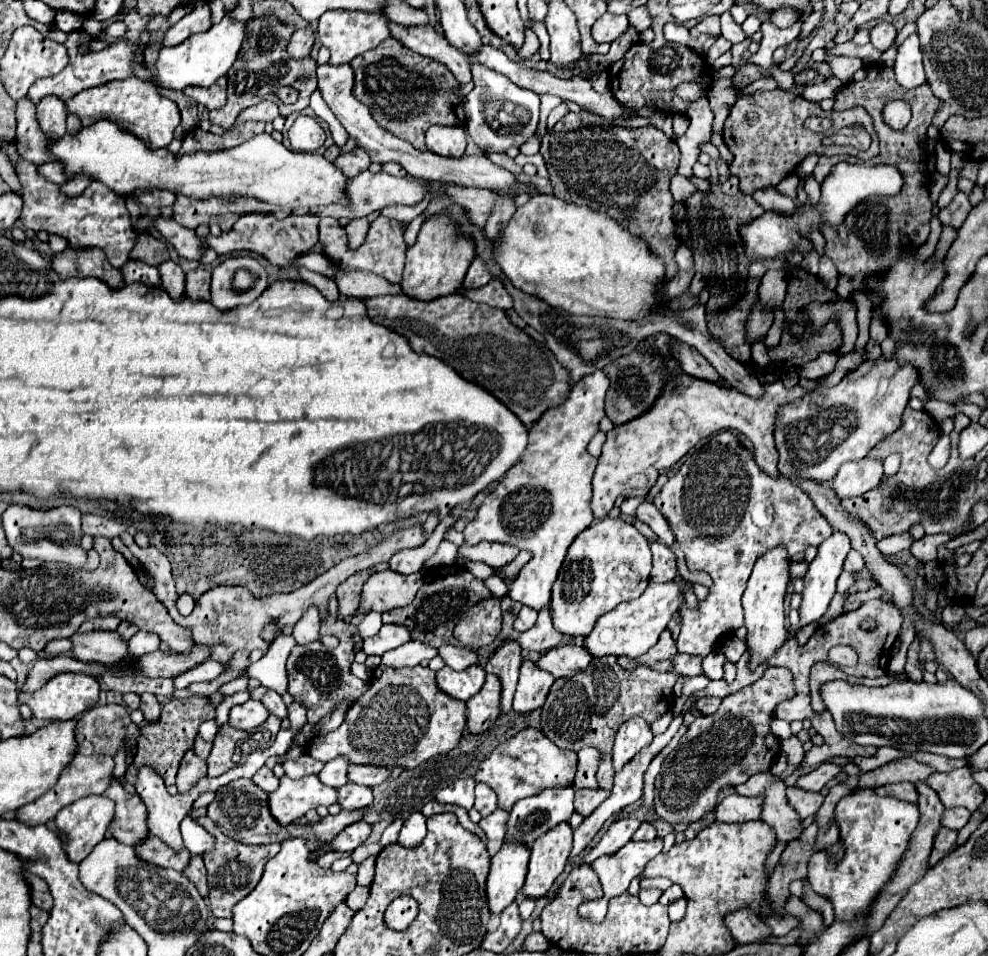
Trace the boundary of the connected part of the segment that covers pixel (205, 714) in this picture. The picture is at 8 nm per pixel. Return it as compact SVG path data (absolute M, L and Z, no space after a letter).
M187 697L187 699L171 699L163 705L161 719L155 725L147 725L141 729L139 741L137 741L137 753L135 753L135 765L149 765L161 773L165 779L167 791L171 795L177 793L175 787L175 773L179 769L179 763L187 749L193 747L193 739L199 731L199 725L207 719L215 719L215 707L207 697Z

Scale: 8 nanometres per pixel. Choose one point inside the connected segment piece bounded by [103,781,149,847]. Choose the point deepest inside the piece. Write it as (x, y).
(129, 825)

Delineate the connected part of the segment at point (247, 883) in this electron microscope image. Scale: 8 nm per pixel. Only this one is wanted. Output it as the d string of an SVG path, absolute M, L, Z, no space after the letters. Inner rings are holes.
M197 817L195 821L201 827L205 827L209 835L215 837L215 845L203 853L205 867L207 867L207 883L209 883L209 909L211 909L213 917L231 917L233 905L257 887L257 883L263 875L265 863L277 855L279 845L277 843L273 843L273 845L243 845L243 843L237 843L237 841L231 841L229 837L225 837L209 817Z

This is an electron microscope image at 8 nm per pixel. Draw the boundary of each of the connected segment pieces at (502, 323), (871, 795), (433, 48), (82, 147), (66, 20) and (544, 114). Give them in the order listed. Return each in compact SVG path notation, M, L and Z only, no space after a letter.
M459 293L423 303L407 295L385 295L365 299L367 315L377 325L399 333L415 353L427 353L441 359L467 381L495 395L519 421L529 427L551 405L557 405L567 391L567 375L555 355L515 327L503 309L475 303Z
M865 789L837 803L835 821L841 831L841 841L845 843L845 857L835 865L825 853L815 853L809 863L809 883L815 893L829 897L835 907L835 921L855 921L893 875L909 843L909 835L919 823L919 813L913 803L879 797L873 789Z
M393 21L391 23L391 37L395 37L407 49L411 49L419 55L431 57L431 59L447 65L447 69L451 69L451 73L455 75L455 79L459 83L469 83L469 79L471 79L469 59L463 53L459 53L459 49L447 45L447 39L441 37L433 29L433 25L403 27Z
M103 119L91 127L83 127L75 137L65 135L59 141L53 141L49 151L65 165L71 177L85 173L95 181L105 183L111 191L123 197L133 195L137 187L163 187L173 193L179 191L193 199L247 195L271 205L291 209L349 203L345 193L349 177L345 177L341 169L329 163L323 155L289 151L283 143L275 141L267 133L255 135L253 139L229 151L199 151L175 157L167 149L147 149L143 141L139 141L131 133L119 131L111 121Z
M57 11L55 16L55 25L64 32L72 32L81 29L85 17L81 17L70 11Z
M543 94L540 97L540 100L540 120L537 131L541 131L541 135L545 135L545 131L547 131L547 118L549 113L552 111L552 109L563 103L563 100L549 94Z

